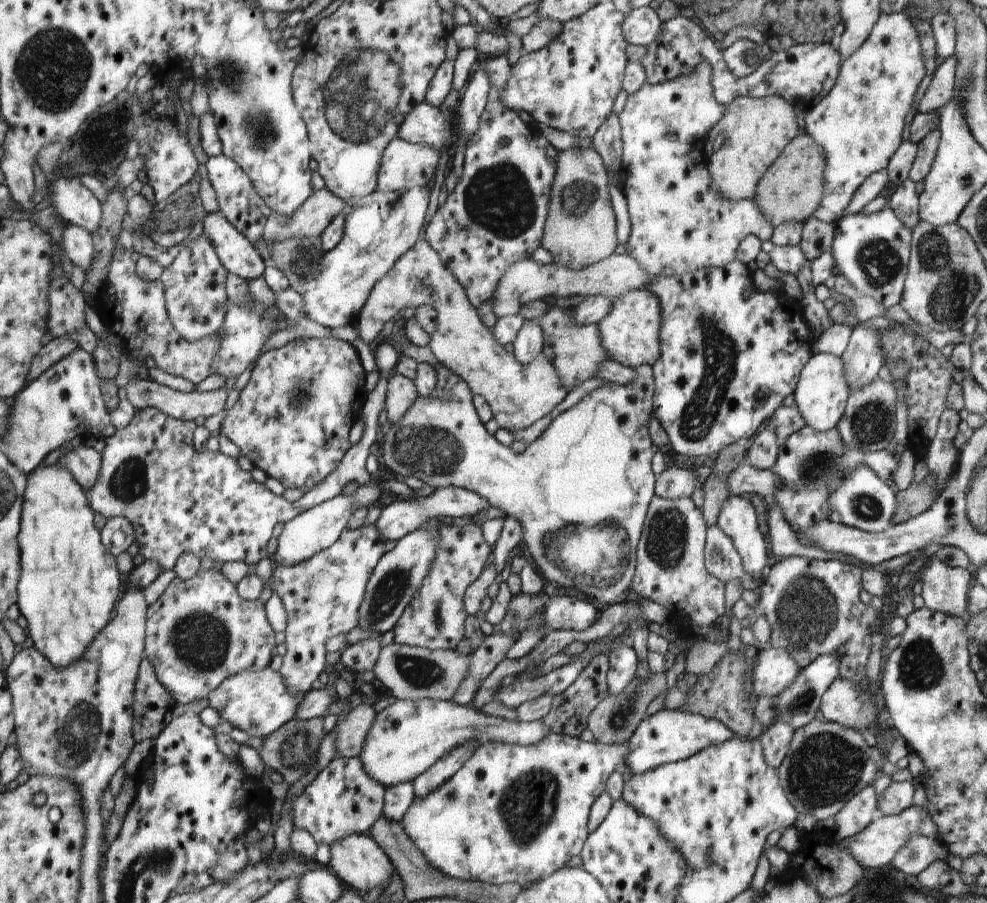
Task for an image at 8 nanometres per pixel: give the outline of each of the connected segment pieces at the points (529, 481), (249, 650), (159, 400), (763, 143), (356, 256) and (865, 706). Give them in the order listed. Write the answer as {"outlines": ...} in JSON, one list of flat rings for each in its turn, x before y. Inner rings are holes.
{"outlines":[[[441,362,439,364,434,367,437,374,437,383,432,394,428,396,418,395,412,406,404,413,404,416,398,422,391,424,390,430,384,435,384,444,379,444,379,460,382,460,384,467,396,474,400,473,406,478,415,476,435,489,460,487,479,494,489,502,490,506,502,509,505,516,514,517,521,522,525,530,523,532,524,544,526,544,531,554,529,559,533,561,534,566,545,581,556,582,562,591,578,591,583,595,588,595,590,598,597,600,598,603,601,602,603,607,626,602,628,600,626,596,632,589,633,576,636,572,637,544,640,542,642,535,642,524,645,524,644,516,648,514,649,504,653,500,652,496,654,496,654,474,650,470,650,460,652,460,654,452,652,452,652,442,650,442,650,436,648,436,648,420,652,416,652,410,656,410,652,367,646,363,636,367,634,369,635,379,632,379,628,384,604,383,594,389,576,405,554,418,541,436,528,444,524,452,517,454,510,450,510,446,502,446,500,442,496,442,494,436,490,436,484,430,484,424,482,424,476,406,473,404,473,391,466,384,466,381,459,377,457,373,450,372,450,369,442,365],[602,522,612,522,612,524,610,524,610,527,596,526,596,524,602,524]],[[215,569,200,570,191,579,174,577,162,596,148,606,145,628,144,656,154,667,157,679,175,702,186,704,206,698,224,680,240,671,259,671,270,665,275,650,274,629,265,612,265,604,258,598,244,600,236,585,224,573]],[[151,378,146,379,132,379,125,386,127,392,127,399,130,404,137,410,144,410,149,408,157,408,162,412,165,412,168,416,178,420,194,421,198,416,204,416,208,418,218,412,222,412,225,408,226,397,228,391,226,387,220,387,215,391,206,391,199,393,197,390,183,393,175,391,166,385,161,385]],[[772,95,757,99,738,97,727,106,722,118,708,132,708,138,722,133,725,141,708,160,707,169,714,181,719,197,740,201,752,199,756,185,766,169,778,158,784,147,798,134,796,114,783,97]],[[428,185,410,191,384,192,375,190,355,208,348,209,344,238,322,259,316,276,302,287,305,316,310,321,336,328,358,324,374,286,386,276,394,263,414,247,426,220]],[[836,677,821,698,824,718,857,731,876,726,876,706,869,690,859,691,852,681]]]}

